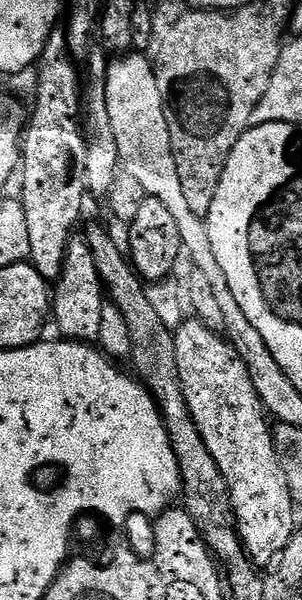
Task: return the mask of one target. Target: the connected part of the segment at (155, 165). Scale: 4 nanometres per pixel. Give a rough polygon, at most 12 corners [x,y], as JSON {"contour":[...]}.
{"contour":[[147,54],[109,62],[106,109],[122,170],[178,224],[210,289],[228,282],[190,213]]}

